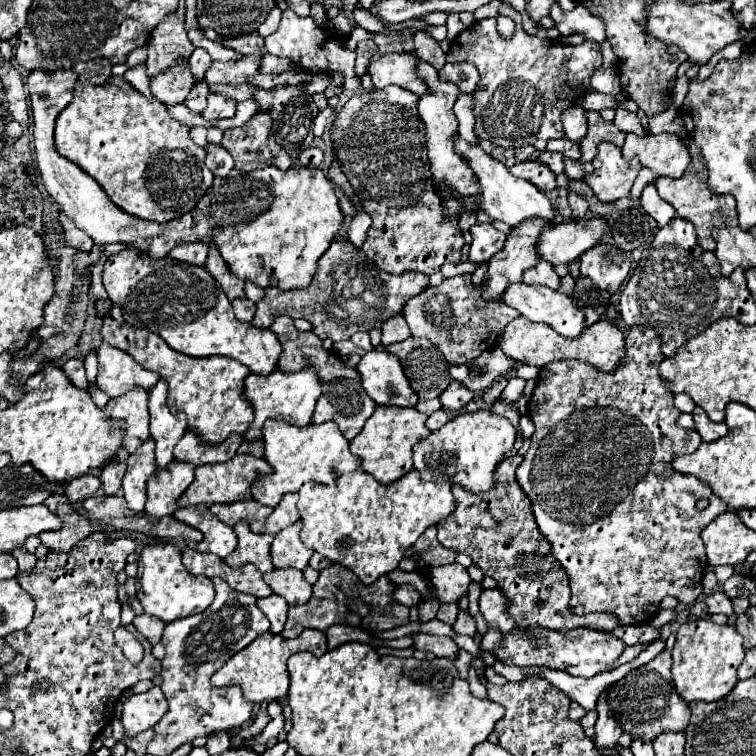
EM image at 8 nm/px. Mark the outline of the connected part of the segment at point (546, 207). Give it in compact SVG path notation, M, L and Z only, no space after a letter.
M457 133L457 135L453 135L453 149L457 155L461 155L469 163L469 167L473 169L473 175L479 183L479 197L477 197L479 211L483 211L491 219L499 219L511 227L519 225L527 217L541 217L541 219L549 219L549 221L555 219L555 211L553 211L549 199L539 189L535 189L535 185L527 183L525 179L515 177L507 165L503 165L501 161L487 155L479 143L467 143Z

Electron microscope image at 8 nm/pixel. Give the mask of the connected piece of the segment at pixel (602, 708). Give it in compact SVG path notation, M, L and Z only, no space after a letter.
M603 691L599 697L597 713L599 713L599 719L595 725L593 741L599 749L613 749L623 733L619 731L619 725L615 723L615 719L611 719L611 711L607 711L607 691Z

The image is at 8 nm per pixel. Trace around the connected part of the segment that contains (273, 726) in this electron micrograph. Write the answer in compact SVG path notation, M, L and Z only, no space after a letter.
M277 701L269 703L267 713L269 713L269 723L267 723L267 727L265 727L259 735L255 735L255 737L251 737L251 739L245 739L245 747L253 747L255 743L265 745L269 739L277 737L277 735L283 731L283 713L281 713L281 705L279 705Z

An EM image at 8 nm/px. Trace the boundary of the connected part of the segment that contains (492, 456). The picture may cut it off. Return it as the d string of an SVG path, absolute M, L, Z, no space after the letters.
M477 409L473 413L459 413L441 429L415 443L415 469L421 473L421 479L435 479L437 483L459 483L461 487L475 493L489 491L493 487L493 469L503 459L503 453L513 447L515 435L515 427L493 411Z

